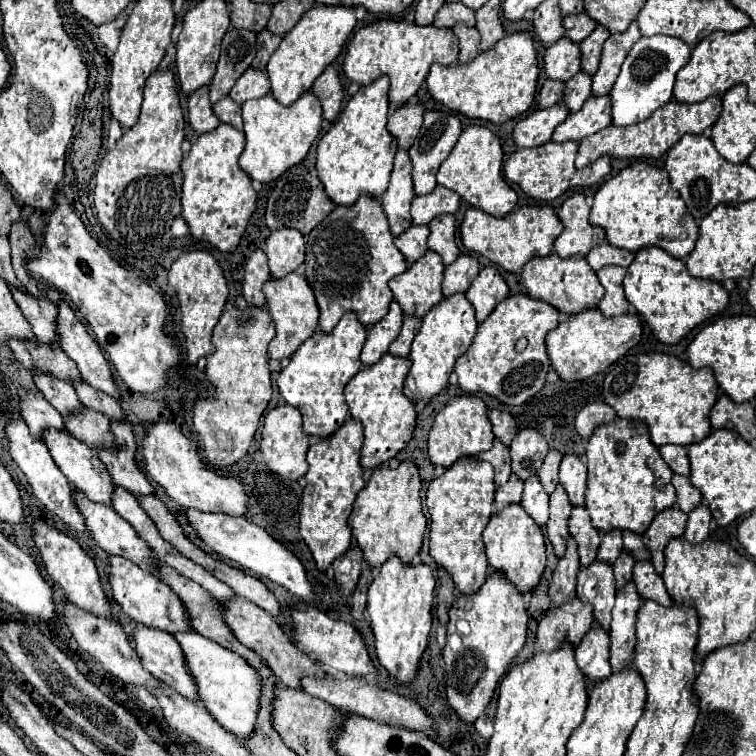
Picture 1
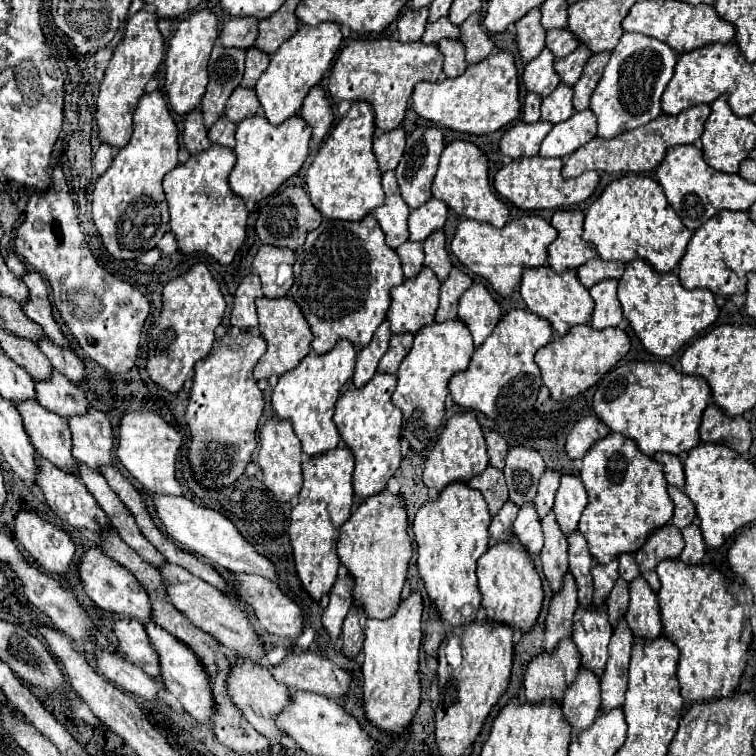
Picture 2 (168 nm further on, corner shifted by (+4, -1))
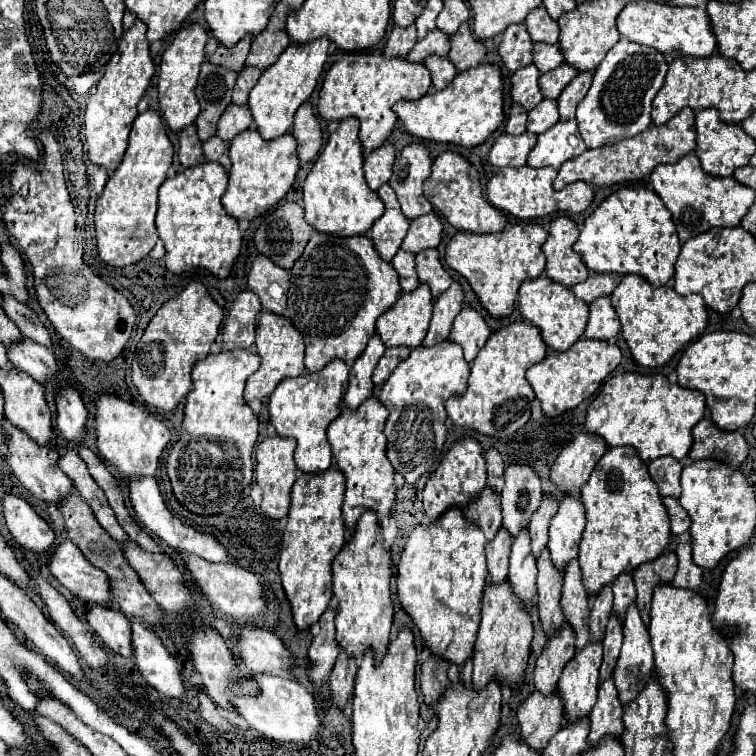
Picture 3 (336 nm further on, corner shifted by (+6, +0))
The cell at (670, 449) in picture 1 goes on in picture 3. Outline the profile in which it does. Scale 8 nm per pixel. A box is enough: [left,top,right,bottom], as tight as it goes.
[649,456,683,498]

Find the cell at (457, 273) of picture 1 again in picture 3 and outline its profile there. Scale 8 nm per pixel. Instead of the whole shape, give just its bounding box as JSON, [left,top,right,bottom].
[423,282,463,346]

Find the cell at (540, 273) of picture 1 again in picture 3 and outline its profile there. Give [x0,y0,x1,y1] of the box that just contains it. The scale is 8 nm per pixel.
[519,276,589,352]

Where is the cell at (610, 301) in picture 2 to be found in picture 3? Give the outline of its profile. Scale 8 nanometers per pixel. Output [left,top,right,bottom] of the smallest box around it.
[583,298,619,340]

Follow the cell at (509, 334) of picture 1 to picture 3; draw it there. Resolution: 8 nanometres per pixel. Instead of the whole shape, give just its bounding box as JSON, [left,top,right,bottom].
[447,322,547,438]

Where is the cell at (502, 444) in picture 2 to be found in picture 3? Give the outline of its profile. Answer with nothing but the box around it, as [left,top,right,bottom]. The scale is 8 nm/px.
[485,450,505,494]

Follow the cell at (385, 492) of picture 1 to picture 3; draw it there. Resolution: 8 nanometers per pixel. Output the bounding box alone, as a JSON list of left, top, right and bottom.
[333,512,393,662]

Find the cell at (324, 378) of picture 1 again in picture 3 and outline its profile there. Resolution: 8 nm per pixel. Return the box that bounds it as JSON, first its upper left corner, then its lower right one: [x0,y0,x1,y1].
[269,360,349,474]

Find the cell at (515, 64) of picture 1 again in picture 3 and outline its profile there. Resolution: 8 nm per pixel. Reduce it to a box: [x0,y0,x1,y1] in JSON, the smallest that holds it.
[393,64,505,148]

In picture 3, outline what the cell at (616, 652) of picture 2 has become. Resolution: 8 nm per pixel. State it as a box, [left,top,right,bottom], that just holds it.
[589,678,623,746]

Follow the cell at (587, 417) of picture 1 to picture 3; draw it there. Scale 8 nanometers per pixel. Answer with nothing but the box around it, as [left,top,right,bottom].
[551,432,607,494]

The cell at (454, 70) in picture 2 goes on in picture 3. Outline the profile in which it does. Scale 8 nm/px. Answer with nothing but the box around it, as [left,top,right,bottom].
[425,58,457,90]

